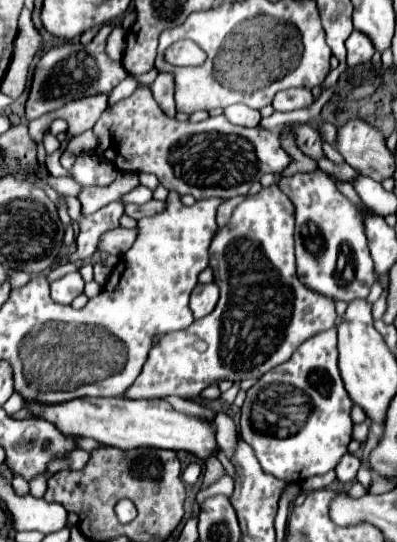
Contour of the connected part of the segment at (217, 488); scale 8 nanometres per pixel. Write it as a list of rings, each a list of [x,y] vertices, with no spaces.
[[[226,474],[225,479],[217,481],[215,485],[211,485],[211,487],[209,487],[209,489],[205,489],[205,491],[199,491],[199,493],[197,493],[197,501],[201,503],[203,499],[207,499],[207,497],[211,497],[211,495],[215,495],[215,493],[223,493],[223,495],[230,497],[233,490],[234,481],[228,474]]]

